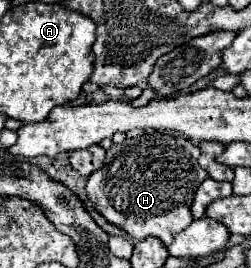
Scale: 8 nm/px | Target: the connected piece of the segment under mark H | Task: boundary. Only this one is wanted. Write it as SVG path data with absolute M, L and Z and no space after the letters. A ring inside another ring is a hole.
M148 130L138 138L126 138L122 144L112 144L106 150L104 166L90 174L86 194L108 222L126 230L132 238L144 240L156 236L168 246L194 220L190 212L194 192L208 178L198 166L198 156L200 148L188 138Z

